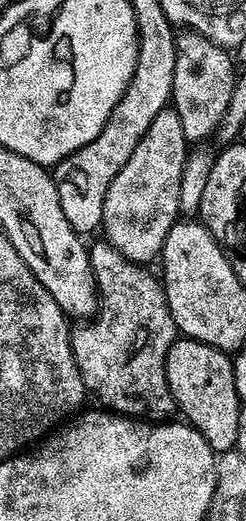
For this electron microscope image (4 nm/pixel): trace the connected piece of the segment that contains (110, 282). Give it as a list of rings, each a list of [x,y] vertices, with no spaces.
[[[99,238],[99,241],[94,245],[90,245],[89,251],[91,253],[91,269],[95,275],[95,285],[99,288],[99,310],[94,316],[90,317],[86,322],[80,323],[78,326],[72,327],[71,329],[71,349],[73,350],[73,358],[77,362],[77,370],[81,374],[83,379],[84,389],[88,393],[91,392],[100,400],[104,409],[112,412],[118,412],[121,416],[130,416],[132,418],[142,418],[148,422],[163,422],[168,418],[176,415],[177,409],[175,406],[175,399],[173,394],[169,390],[169,382],[167,381],[167,355],[172,346],[175,345],[177,339],[177,329],[173,322],[173,314],[169,310],[169,302],[165,298],[163,293],[163,285],[160,277],[155,276],[142,264],[135,264],[132,260],[127,260],[125,254],[118,252],[113,245],[108,244],[106,239]]]

